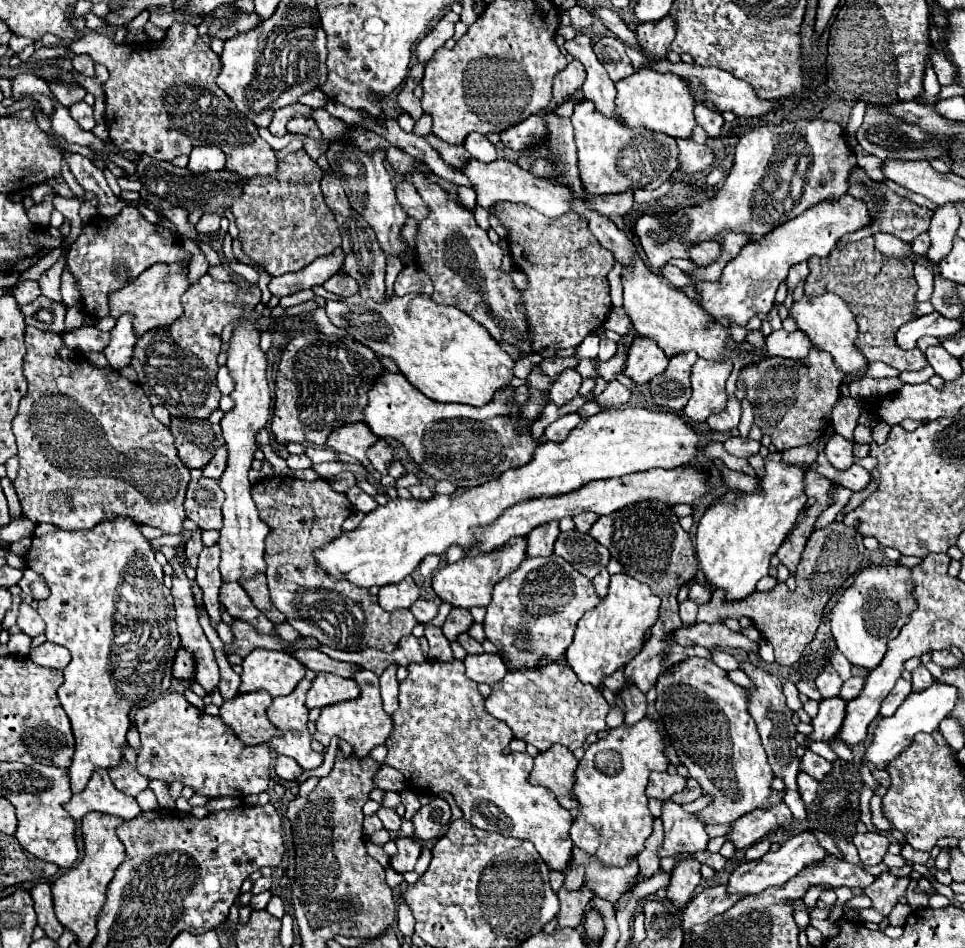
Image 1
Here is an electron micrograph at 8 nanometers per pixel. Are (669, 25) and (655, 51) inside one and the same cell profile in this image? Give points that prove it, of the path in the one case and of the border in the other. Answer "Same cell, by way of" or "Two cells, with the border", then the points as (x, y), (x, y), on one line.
Same cell, by way of (661, 39)

